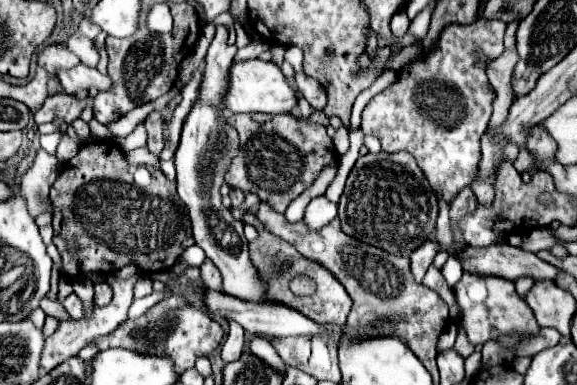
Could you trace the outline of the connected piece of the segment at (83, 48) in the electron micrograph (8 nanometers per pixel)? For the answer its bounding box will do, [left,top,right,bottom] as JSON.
[69,34,99,68]

